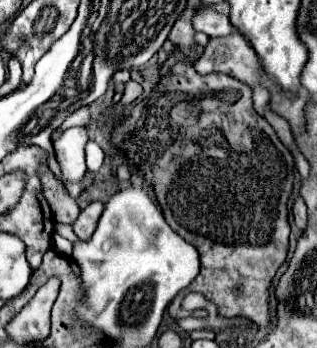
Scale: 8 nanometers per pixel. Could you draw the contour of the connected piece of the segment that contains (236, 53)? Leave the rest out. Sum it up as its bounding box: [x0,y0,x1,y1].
[195,31,261,83]

